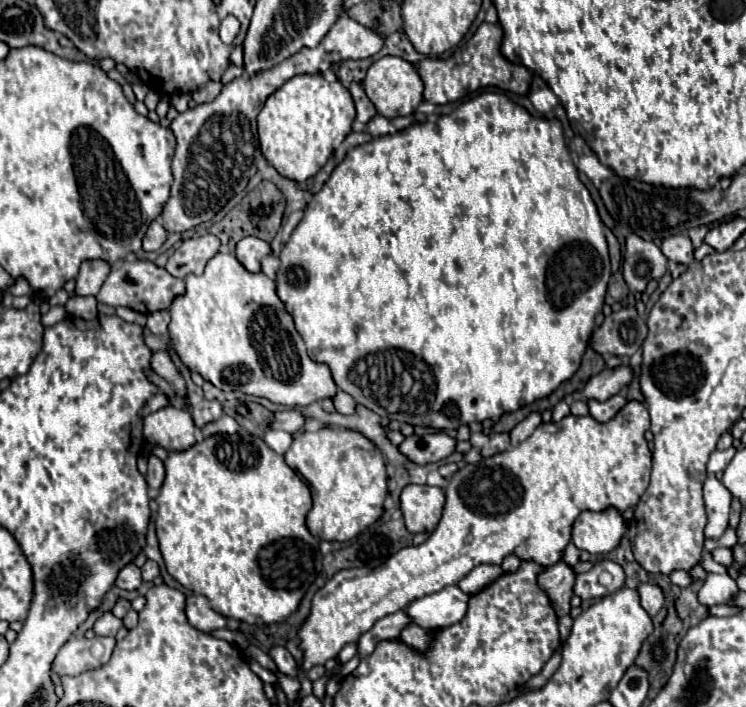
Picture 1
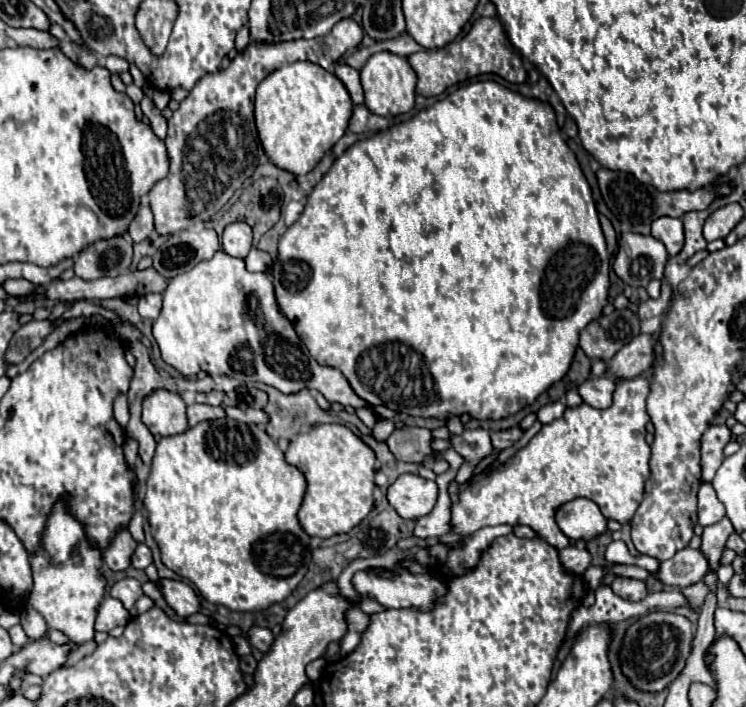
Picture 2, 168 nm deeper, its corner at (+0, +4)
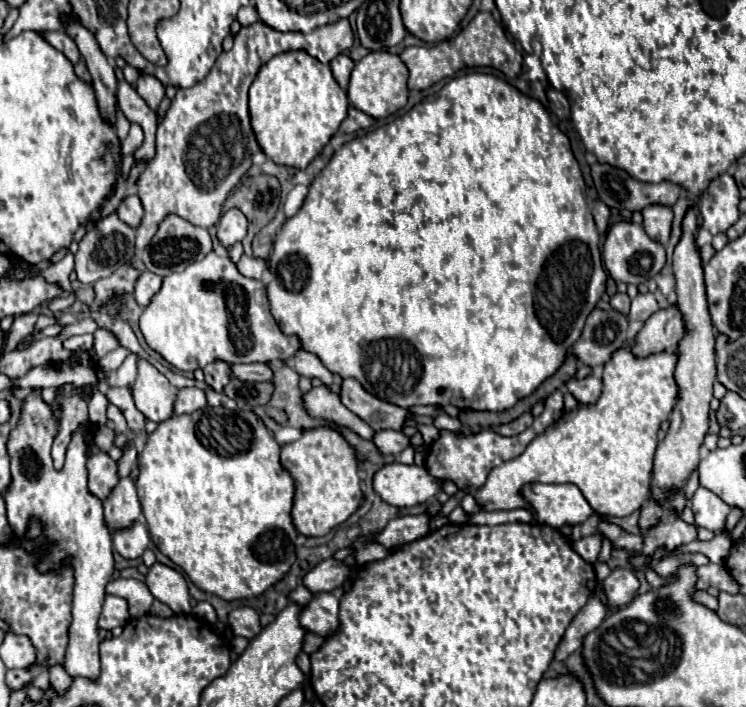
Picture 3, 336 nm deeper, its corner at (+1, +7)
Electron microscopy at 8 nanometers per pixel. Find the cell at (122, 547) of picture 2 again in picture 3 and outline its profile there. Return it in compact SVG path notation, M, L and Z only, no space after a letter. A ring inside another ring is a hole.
M126 448L122 460L118 462L120 484L112 490L112 496L104 502L104 522L106 528L114 534L118 530L132 528L140 520L142 508L136 496L136 486L130 478L130 470L136 464L136 448Z

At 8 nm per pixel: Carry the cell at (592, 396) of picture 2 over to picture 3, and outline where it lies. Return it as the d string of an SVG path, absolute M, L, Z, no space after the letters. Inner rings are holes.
M588 376L584 380L578 380L578 378L572 378L566 388L574 394L574 398L580 402L580 404L594 404L600 394L602 394L602 380L596 378L596 376Z

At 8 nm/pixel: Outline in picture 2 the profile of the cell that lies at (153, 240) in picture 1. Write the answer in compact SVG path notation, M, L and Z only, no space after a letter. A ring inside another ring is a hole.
M141 201L141 205L139 205L139 211L137 211L137 215L135 215L135 219L133 219L133 223L129 223L129 235L131 235L131 239L137 243L137 241L143 241L143 239L147 239L151 233L153 233L153 213L151 213L151 209L149 209L149 203L147 201Z

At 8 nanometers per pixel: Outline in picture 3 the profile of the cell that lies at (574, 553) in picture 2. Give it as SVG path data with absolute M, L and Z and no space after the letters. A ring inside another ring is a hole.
M588 536L588 538L580 538L580 540L572 542L574 552L576 552L584 562L588 562L588 564L594 564L594 562L598 560L600 546L602 546L600 536Z

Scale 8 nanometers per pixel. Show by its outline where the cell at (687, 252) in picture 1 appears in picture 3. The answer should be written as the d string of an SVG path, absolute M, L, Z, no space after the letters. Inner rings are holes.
M654 204L652 208L644 208L642 216L644 216L644 230L648 232L648 236L652 236L652 240L666 246L670 238L672 218L674 218L672 210L668 206Z

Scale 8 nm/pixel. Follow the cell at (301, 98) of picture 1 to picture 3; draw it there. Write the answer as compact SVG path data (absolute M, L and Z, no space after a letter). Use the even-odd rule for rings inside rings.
M284 52L264 64L250 86L250 118L256 140L264 154L276 164L304 170L336 134L348 112L348 94L336 84L328 64L320 64L306 52Z

